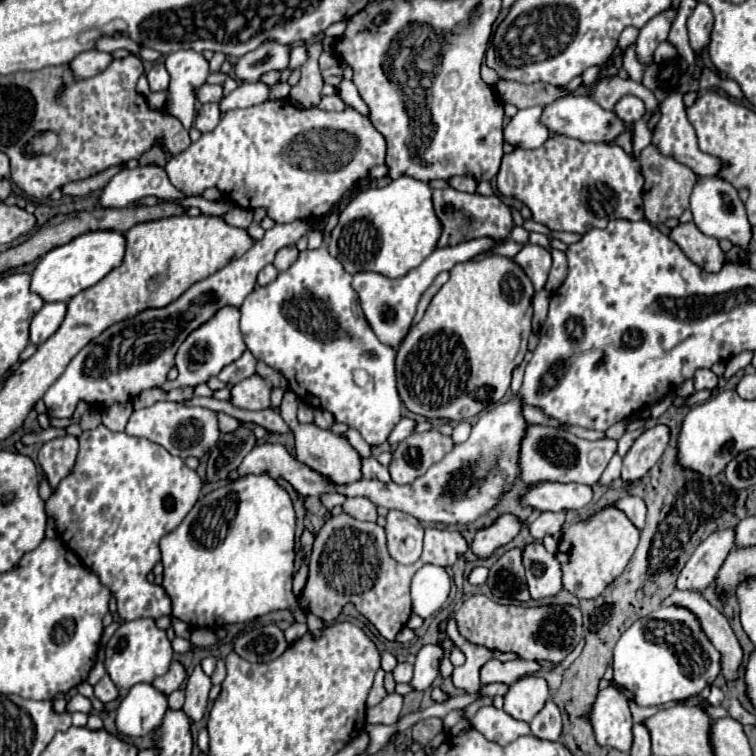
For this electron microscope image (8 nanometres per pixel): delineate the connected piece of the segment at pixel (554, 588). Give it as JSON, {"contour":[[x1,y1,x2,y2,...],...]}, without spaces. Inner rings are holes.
{"contour":[[541,543,525,547,523,565,527,569,527,583,533,599,555,597,561,593,561,565,555,555,545,551]]}

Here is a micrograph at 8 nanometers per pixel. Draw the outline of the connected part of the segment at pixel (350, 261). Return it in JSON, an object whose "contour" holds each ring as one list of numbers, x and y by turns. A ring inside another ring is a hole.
{"contour":[[399,177,383,189,365,189,353,197,347,209,343,209,339,217,339,225,331,231,329,253,337,261,341,261,343,269,351,275,359,271,375,271,389,279,397,279,397,277,405,277,411,269,419,267,421,261,437,249,439,237,441,237,441,221,433,211,431,187,411,177]]}

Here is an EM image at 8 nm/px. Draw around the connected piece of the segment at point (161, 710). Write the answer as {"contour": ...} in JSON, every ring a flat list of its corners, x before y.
{"contour":[[139,683,129,689,115,711,115,727,123,737,143,737,161,725,167,709,167,697,153,685]]}

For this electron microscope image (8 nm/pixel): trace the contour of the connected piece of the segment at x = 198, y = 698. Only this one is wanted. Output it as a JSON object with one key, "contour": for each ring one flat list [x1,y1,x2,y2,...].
{"contour":[[195,665,193,673,189,675,187,679,187,685,185,685,185,713,193,719,193,721,199,721,205,713,205,707,207,707,207,695,209,695,209,689,211,689,211,679,203,673,201,665]]}

